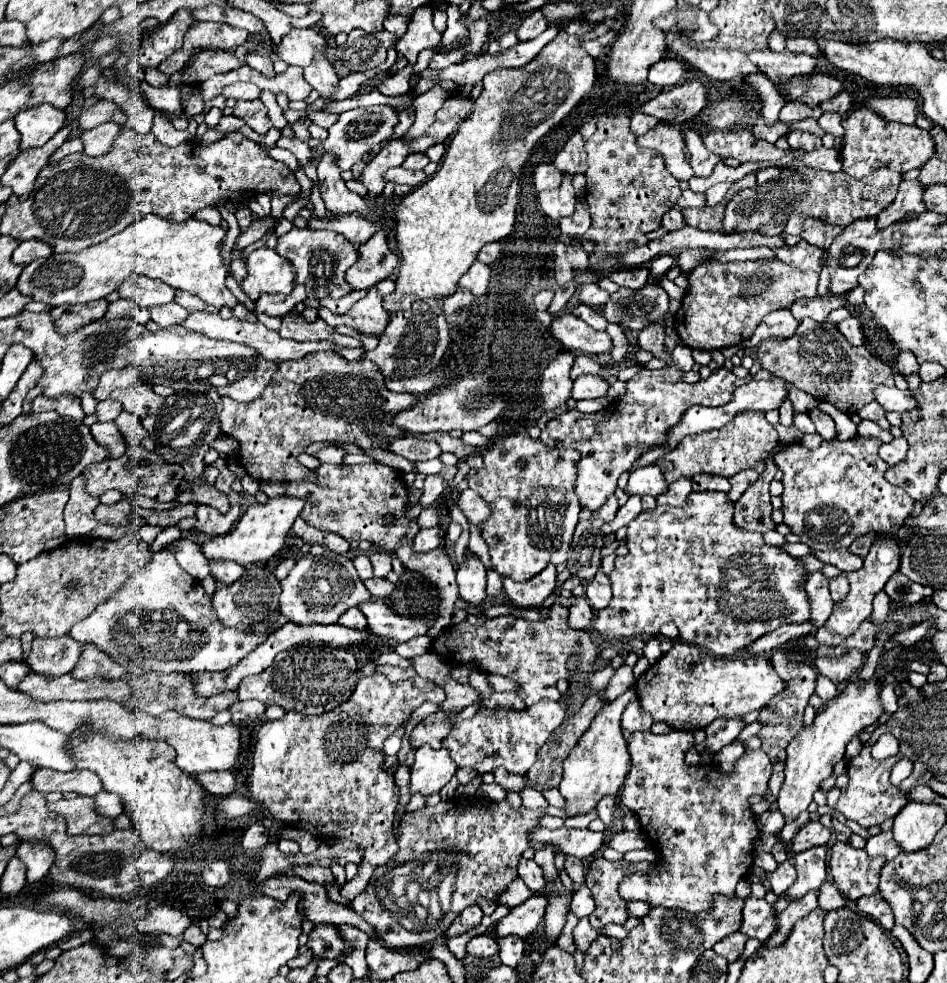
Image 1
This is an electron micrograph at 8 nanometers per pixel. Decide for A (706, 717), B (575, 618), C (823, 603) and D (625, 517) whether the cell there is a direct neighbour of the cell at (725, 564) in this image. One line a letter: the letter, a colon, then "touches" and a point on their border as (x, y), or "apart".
A: touches (708, 652)
B: touches (592, 620)
C: touches (808, 600)
D: touches (634, 518)

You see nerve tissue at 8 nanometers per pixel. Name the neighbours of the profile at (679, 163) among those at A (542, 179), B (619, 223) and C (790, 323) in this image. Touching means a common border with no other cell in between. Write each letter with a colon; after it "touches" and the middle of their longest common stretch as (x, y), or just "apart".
A: apart
B: touches (662, 155)
C: apart

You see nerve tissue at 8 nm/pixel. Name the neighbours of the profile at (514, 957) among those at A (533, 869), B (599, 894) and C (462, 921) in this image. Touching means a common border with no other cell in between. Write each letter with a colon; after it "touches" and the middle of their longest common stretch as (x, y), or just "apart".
A: apart
B: apart
C: apart

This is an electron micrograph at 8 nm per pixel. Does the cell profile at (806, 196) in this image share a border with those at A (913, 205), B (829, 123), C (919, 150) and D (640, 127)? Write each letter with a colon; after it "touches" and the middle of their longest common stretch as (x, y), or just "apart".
A: touches (893, 201)
B: apart
C: touches (871, 171)
D: apart

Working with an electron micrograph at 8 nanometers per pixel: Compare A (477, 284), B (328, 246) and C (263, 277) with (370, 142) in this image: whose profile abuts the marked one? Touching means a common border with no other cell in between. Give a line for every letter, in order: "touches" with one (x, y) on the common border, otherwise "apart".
A: apart
B: apart
C: apart

